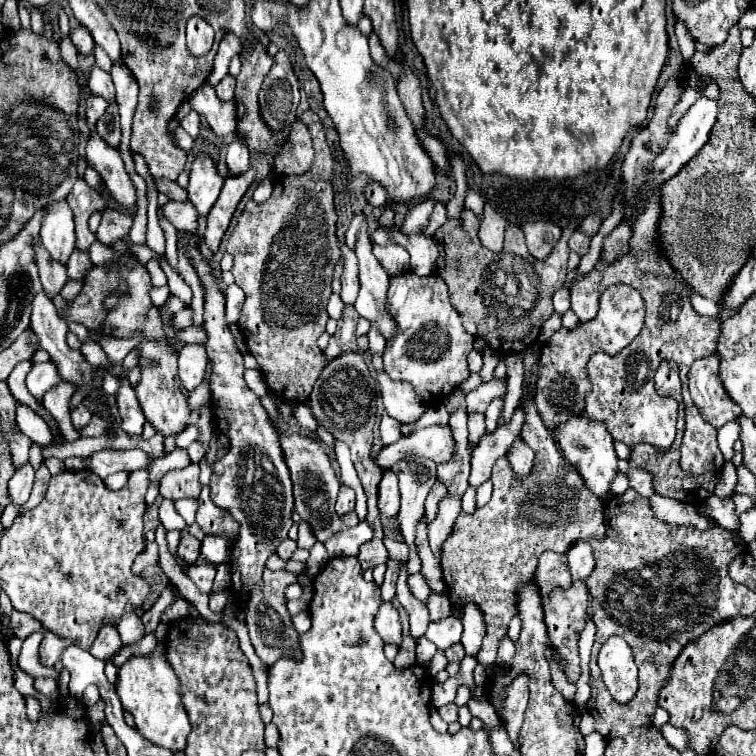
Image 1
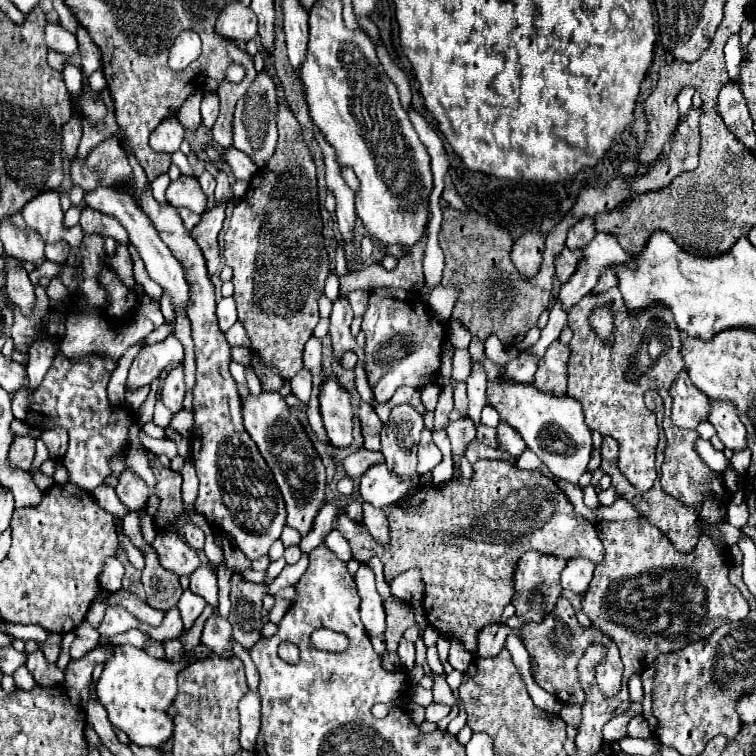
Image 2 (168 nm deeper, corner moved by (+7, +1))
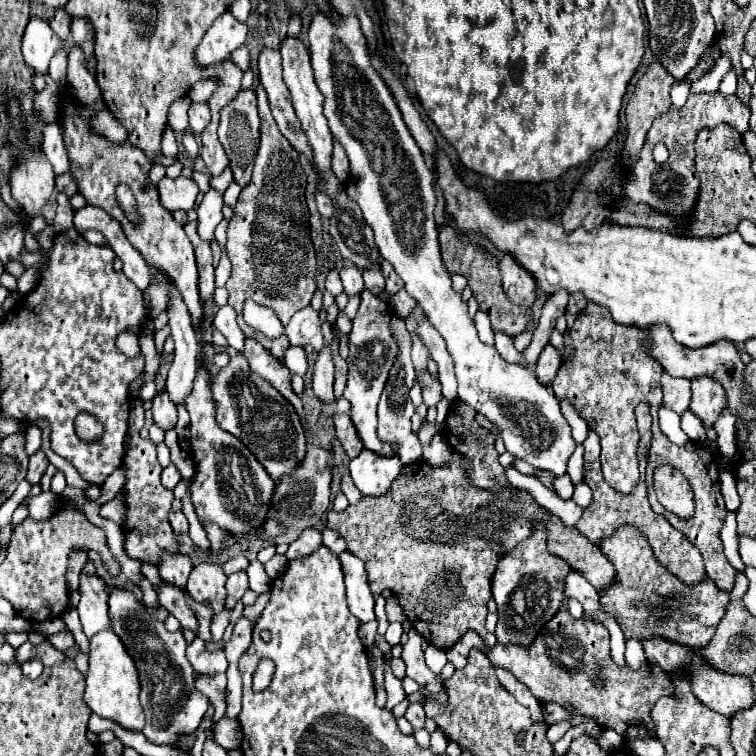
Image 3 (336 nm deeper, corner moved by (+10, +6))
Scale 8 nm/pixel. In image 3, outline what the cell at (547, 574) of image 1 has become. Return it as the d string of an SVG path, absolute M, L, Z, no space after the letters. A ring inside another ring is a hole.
M542 523L536 525L534 533L526 541L502 557L492 577L492 597L498 603L500 617L494 633L498 643L532 643L532 637L536 637L536 633L540 633L540 629L560 609L560 603L564 599L564 577L568 571L568 563L546 549L546 529Z

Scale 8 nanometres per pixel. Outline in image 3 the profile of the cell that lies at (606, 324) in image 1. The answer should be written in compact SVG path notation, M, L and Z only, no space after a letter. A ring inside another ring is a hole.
M548 343L542 351L542 355L538 359L538 367L536 367L536 377L542 385L552 385L552 381L558 373L560 361L562 361L562 353Z

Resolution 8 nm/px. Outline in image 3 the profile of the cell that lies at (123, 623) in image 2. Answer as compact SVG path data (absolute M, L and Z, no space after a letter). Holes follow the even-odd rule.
M80 577L80 603L78 603L78 615L84 627L86 637L96 635L98 631L110 629L112 619L108 613L108 595L104 593L104 581L98 577Z

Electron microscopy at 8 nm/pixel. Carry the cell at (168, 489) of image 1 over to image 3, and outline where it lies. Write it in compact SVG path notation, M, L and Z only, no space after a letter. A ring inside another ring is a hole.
M138 397L136 405L130 411L130 429L128 429L126 455L124 455L124 465L126 465L124 493L126 493L126 503L128 503L128 515L126 515L126 523L124 523L124 535L126 535L124 547L126 547L128 557L156 565L160 561L162 551L170 551L170 553L178 551L174 531L168 523L168 513L170 513L170 505L174 501L174 493L160 483L162 467L156 459L156 449L152 447L154 443L146 441L146 439L142 441L142 437L138 435L138 431L144 425L144 407L140 405L140 401L142 399Z

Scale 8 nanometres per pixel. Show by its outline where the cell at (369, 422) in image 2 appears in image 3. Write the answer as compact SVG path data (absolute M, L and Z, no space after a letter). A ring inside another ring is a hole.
M342 397L336 405L336 413L334 413L334 425L336 425L336 433L338 433L338 439L342 441L346 453L354 459L360 455L360 451L364 449L360 437L358 437L358 431L352 423L352 417L350 417L350 403Z

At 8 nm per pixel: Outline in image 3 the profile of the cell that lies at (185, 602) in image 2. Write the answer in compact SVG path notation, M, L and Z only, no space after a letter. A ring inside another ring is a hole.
M114 591L108 599L108 605L112 613L112 631L122 639L140 673L140 703L148 721L142 733L154 743L174 745L176 735L192 733L200 725L208 709L208 697L198 693L194 687L196 675L184 655L186 639L182 635L182 629L178 629L176 633L155 633L154 629L146 624L147 613L140 611L136 595L132 591Z

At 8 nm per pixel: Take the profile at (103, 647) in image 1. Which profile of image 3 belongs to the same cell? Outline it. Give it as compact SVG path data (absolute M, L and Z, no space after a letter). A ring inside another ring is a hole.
M66 629L66 631L62 631L62 633L56 633L56 635L52 635L52 637L48 637L48 641L56 647L56 649L60 649L60 651L66 651L66 649L70 649L76 641L74 641L74 635Z

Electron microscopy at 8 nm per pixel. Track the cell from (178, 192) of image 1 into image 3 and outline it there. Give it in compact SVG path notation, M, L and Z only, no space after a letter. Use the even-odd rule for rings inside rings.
M66 171L66 173L62 173L62 175L56 177L56 189L62 191L62 193L66 193L68 197L72 197L72 195L78 193L78 183L76 183L72 171Z

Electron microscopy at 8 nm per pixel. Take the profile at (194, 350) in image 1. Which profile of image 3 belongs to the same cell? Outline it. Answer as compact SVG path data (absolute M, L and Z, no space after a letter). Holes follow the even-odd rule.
M168 391L156 393L156 397L152 399L152 415L154 415L154 421L162 429L170 429L170 427L176 425L178 413L176 413L176 405L172 403Z

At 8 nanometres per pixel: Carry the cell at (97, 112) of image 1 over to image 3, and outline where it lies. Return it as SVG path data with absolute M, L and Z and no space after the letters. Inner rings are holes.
M50 123L44 127L44 137L42 137L42 149L46 159L50 161L50 165L54 167L54 173L66 173L70 169L70 159L68 159L68 149L64 143L64 133L62 133L62 125Z

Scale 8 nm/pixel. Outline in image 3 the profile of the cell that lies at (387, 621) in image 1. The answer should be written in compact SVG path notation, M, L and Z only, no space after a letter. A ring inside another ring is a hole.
M344 551L340 555L340 563L344 567L344 581L346 581L346 597L352 615L356 615L362 623L374 621L374 595L368 585L368 573L364 561L356 559L352 553Z

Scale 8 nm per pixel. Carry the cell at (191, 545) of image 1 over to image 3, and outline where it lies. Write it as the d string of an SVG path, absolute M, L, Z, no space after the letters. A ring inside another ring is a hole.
M164 551L158 563L158 571L162 579L168 579L168 583L174 583L176 587L186 587L188 575L192 571L192 559L184 553Z

